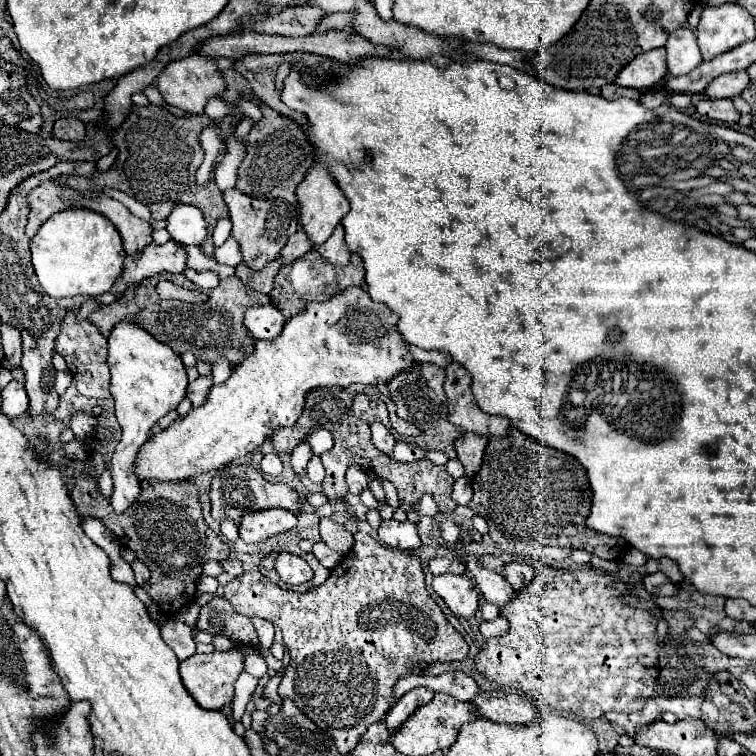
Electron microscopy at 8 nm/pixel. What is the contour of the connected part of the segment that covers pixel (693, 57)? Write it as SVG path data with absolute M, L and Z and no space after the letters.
M689 26L677 28L677 32L671 32L665 44L665 50L667 50L667 70L671 76L687 74L703 62L695 32Z

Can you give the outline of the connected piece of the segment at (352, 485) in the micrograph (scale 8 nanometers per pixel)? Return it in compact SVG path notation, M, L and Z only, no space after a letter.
M351 466L347 470L345 480L347 480L349 492L355 494L355 496L359 496L363 490L369 488L369 472L365 468L361 468L361 466Z

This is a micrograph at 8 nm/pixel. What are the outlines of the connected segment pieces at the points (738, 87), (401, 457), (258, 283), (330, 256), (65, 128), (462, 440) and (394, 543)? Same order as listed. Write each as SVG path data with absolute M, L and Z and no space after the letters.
M733 72L733 74L721 74L719 78L715 78L709 88L705 88L705 94L709 98L735 98L739 96L749 84L749 76L747 72Z
M397 442L395 444L395 454L393 454L393 458L397 460L397 462L415 462L415 460L421 460L421 458L425 458L425 450L421 450L421 448L417 448L417 446L411 446L411 444L407 444L407 442Z
M239 264L237 266L237 278L243 280L243 284L247 284L249 288L253 290L259 290L263 294L269 294L273 290L273 280L275 280L275 274L279 272L277 266L265 266L263 270L259 272L249 272L245 268L245 264Z
M339 224L339 226L335 228L335 232L331 234L331 238L317 248L317 252L319 252L327 262L331 262L333 266L345 266L345 264L349 264L349 256L351 256L351 254L349 254L349 250L347 250L343 238L345 238L345 232L343 232L343 226Z
M59 118L53 124L53 138L57 140L69 140L69 142L79 142L85 138L85 126L77 118Z
M463 434L455 440L455 450L457 450L457 458L463 464L463 468L467 470L465 476L473 478L479 468L481 468L481 458L485 452L489 438L485 436L477 436L477 434Z
M383 520L377 534L385 546L391 546L397 550L417 550L421 546L417 526L409 520L407 522Z

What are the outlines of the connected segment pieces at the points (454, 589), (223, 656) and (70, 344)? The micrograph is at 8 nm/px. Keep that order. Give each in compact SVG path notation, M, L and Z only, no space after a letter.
M441 574L433 578L433 590L459 618L471 618L479 604L479 592L465 574Z
M241 650L231 652L213 652L213 654L195 654L181 662L179 674L187 688L187 692L197 700L197 704L205 710L221 710L223 706L229 706L233 700L233 684L237 676L245 670L245 656Z
M71 312L69 316L65 316L63 326L61 326L61 334L57 338L57 354L61 354L65 358L65 362L69 364L69 368L73 370L73 380L77 384L79 394L87 396L87 398L95 398L95 400L107 400L111 398L109 392L109 366L107 366L107 340L105 336L87 320L77 322L75 320L77 312Z

